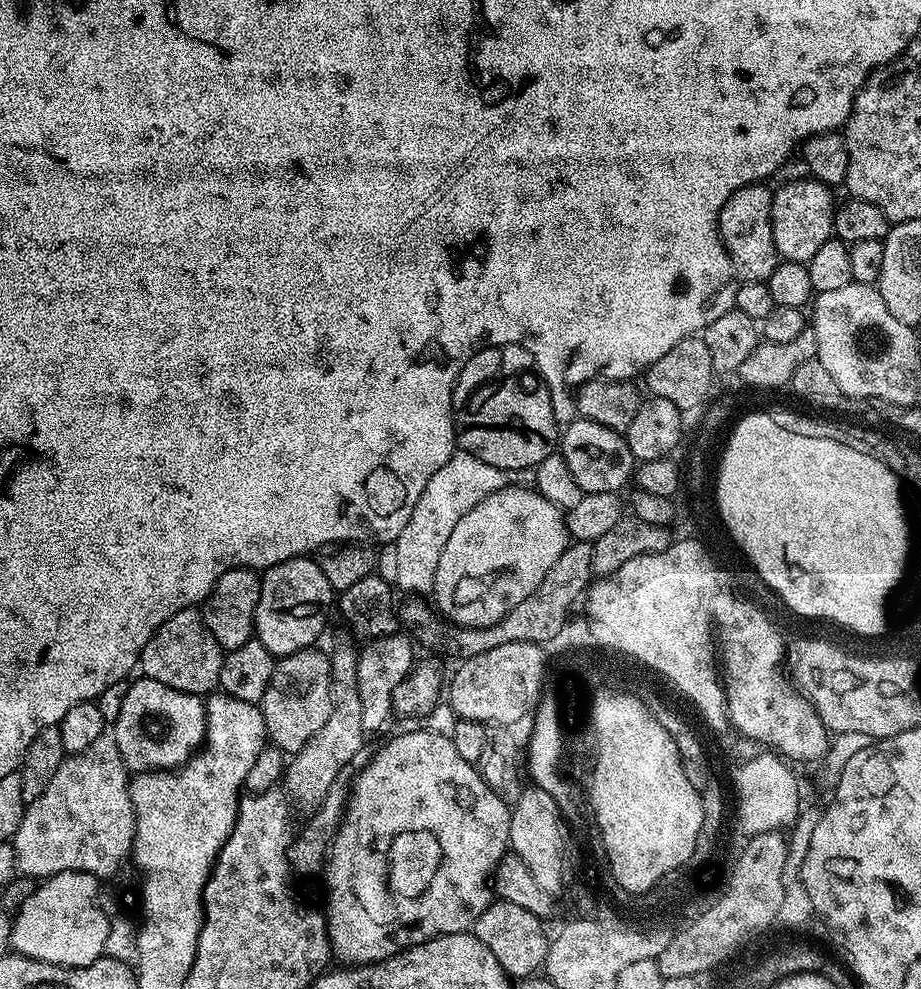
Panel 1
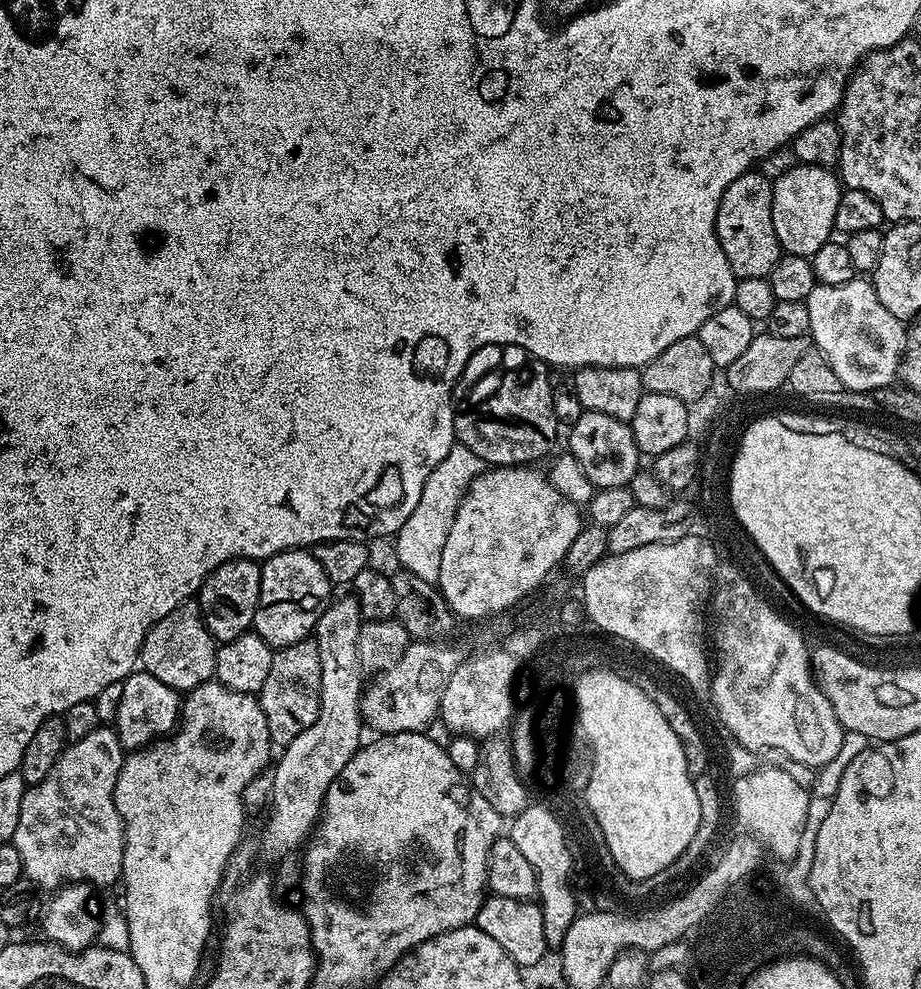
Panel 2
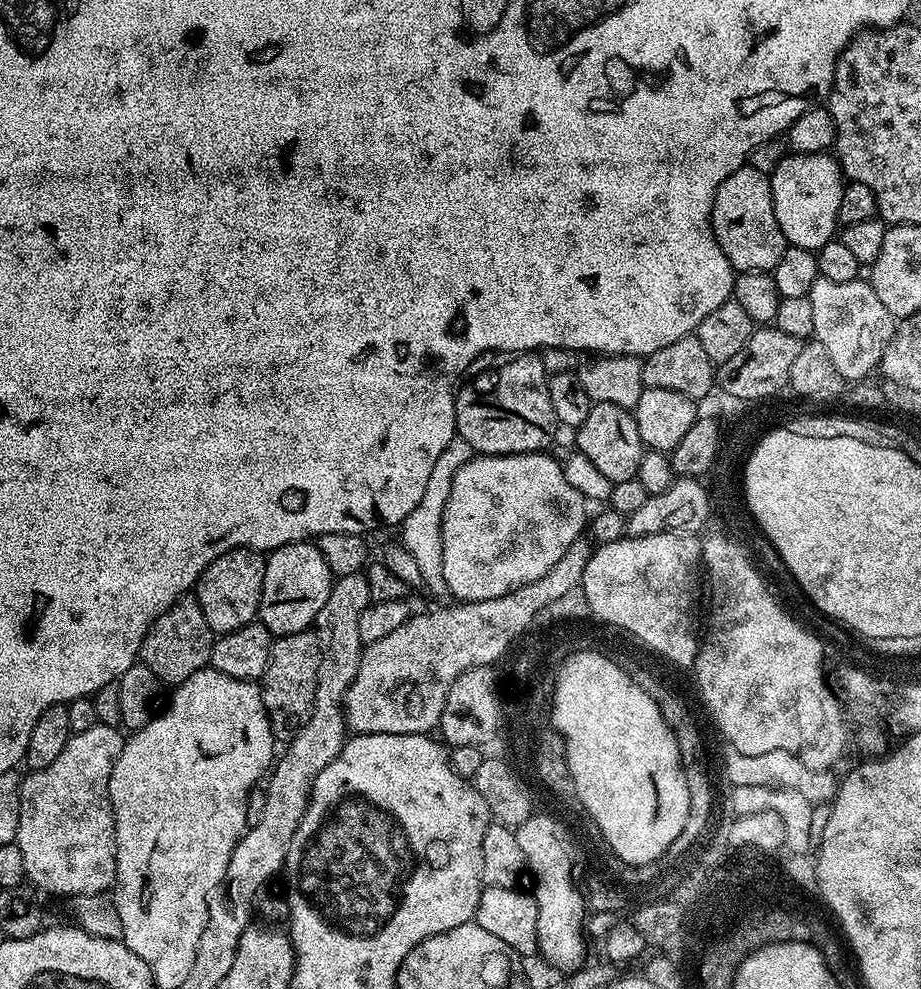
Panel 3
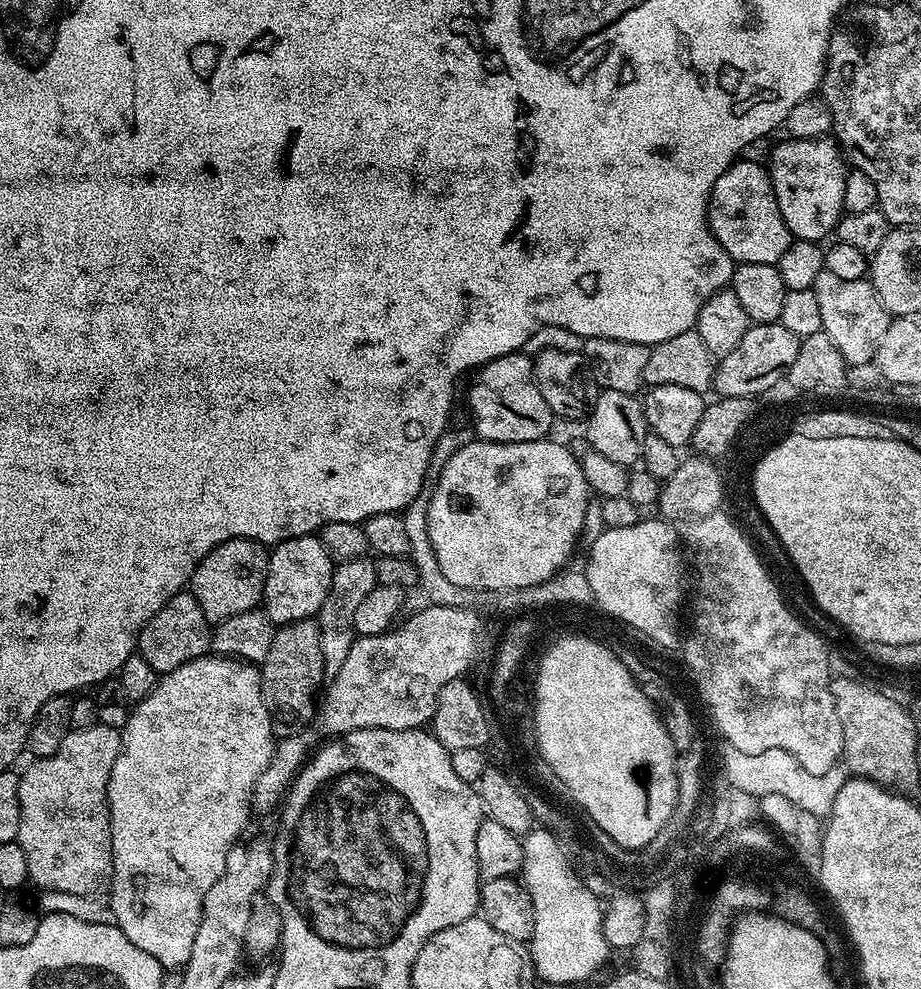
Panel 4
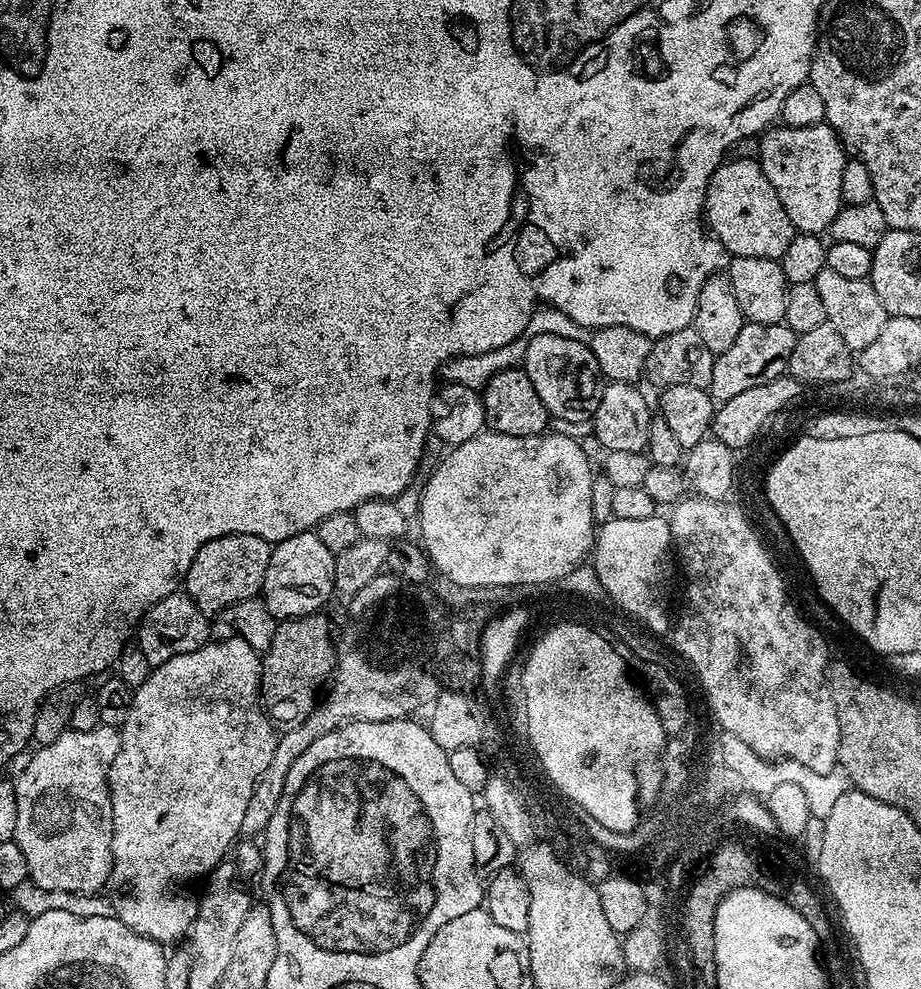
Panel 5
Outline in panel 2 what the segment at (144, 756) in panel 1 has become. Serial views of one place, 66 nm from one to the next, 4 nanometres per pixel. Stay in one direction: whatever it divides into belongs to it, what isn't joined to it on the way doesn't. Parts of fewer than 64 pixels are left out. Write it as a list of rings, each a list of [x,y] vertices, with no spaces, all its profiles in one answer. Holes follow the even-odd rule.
[[[137,670],[131,672],[122,682],[122,698],[118,702],[114,731],[123,748],[139,750],[163,741],[169,734],[175,733],[181,716],[181,693],[166,686],[166,682],[158,682],[154,674]]]

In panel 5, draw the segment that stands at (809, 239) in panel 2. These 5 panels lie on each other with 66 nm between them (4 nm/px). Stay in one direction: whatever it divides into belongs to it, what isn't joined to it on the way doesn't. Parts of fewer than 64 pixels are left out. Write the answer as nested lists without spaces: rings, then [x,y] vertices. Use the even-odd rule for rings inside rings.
[[[832,125],[772,126],[759,137],[758,159],[770,186],[778,194],[793,229],[800,234],[824,234],[842,207],[846,149]]]

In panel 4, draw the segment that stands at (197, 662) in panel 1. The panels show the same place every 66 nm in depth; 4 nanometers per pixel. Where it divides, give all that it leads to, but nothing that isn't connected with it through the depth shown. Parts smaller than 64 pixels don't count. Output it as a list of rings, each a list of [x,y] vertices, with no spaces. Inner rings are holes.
[[[191,591],[179,592],[170,602],[144,624],[138,637],[138,656],[148,660],[147,667],[153,673],[172,672],[186,662],[196,660],[199,656],[207,656],[212,642],[212,628],[208,623],[202,606],[192,597]]]

